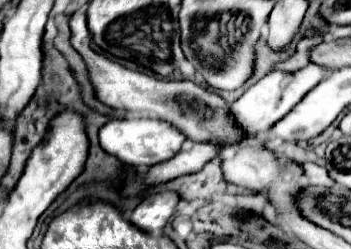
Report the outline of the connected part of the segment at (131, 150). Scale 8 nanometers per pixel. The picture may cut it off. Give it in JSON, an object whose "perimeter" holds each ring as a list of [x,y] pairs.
{"perimeter":[[[120,118],[120,120],[110,120],[102,130],[100,130],[100,146],[122,160],[124,164],[130,166],[154,166],[158,162],[174,158],[182,144],[186,142],[186,136],[176,130],[166,120],[136,120],[136,118]]]}

